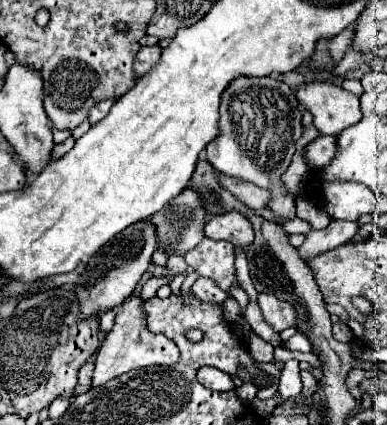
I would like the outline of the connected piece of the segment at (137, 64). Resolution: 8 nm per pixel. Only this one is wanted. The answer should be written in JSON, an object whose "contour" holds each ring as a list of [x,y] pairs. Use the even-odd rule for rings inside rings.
{"contour":[[[153,45],[153,47],[141,47],[139,53],[135,55],[133,61],[133,71],[137,73],[137,77],[141,77],[145,71],[149,71],[161,57],[161,47]]]}

